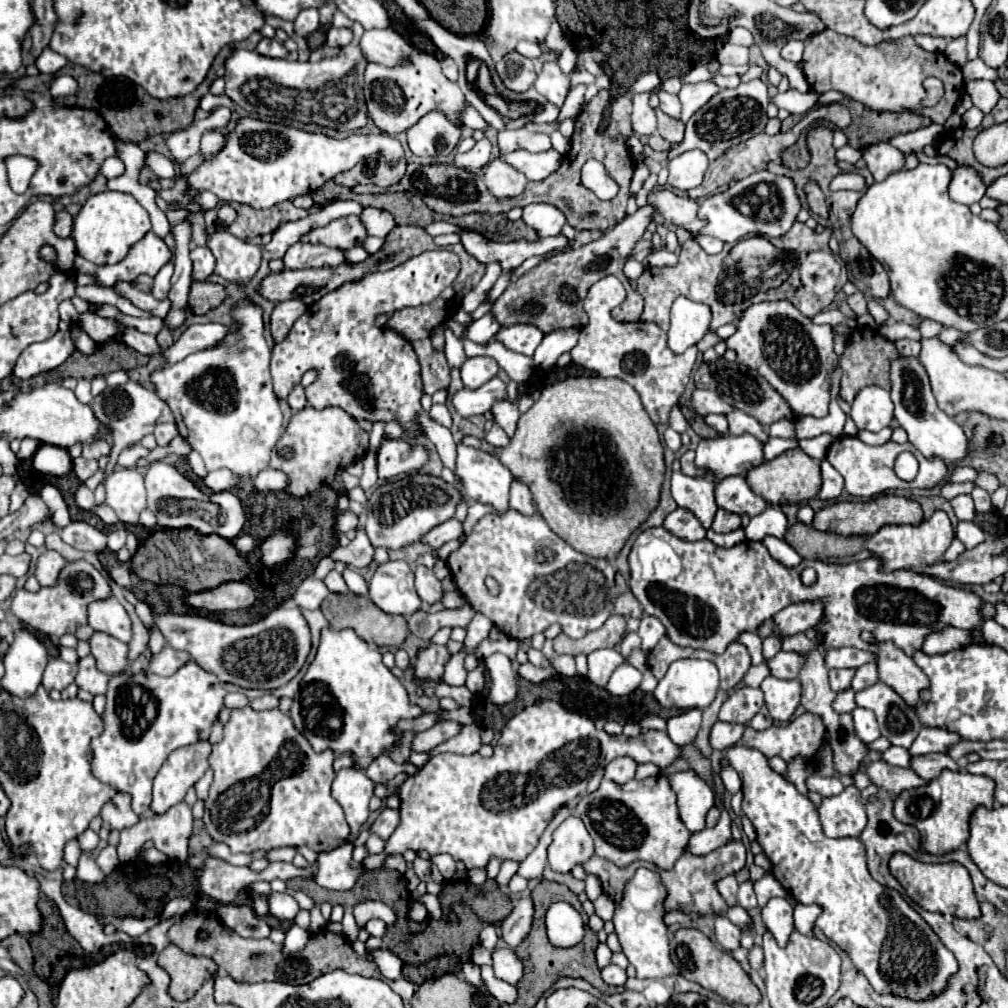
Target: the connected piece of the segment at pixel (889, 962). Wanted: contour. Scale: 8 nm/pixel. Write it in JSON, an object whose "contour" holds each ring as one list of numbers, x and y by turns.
{"contour":[[736,744,724,754,742,780,742,812,750,818,758,834,758,844,772,862,772,874,792,898,804,904,818,904,822,908,822,914,816,918,816,928,820,928,828,940,850,956,856,970,866,976,878,994,906,996,908,1000,932,1000,938,996,938,992,944,992,948,988,948,980,954,976,954,972,958,972,954,954,938,940,930,924,922,920,922,916,904,900,900,892,878,884,870,876,866,868,864,844,858,842,858,838,824,836,816,806,808,800,808,796,798,794,792,782,774,772,762,752]]}

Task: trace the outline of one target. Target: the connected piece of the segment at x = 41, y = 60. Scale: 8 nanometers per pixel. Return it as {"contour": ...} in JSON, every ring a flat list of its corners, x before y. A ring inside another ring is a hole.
{"contour":[[44,48,44,50,42,50,42,54,40,54,40,56,38,56,38,60,36,60,36,66,38,66,38,70,40,70,40,72,54,74,54,72,58,72,66,62,68,62,68,60,66,60,64,56,56,54,56,52,54,52,54,50,50,50,50,48]]}

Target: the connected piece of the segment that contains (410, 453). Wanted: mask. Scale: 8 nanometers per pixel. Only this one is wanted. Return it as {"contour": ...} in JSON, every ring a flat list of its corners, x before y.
{"contour":[[388,436,382,438,376,456,378,456,378,478,386,481,420,470,430,460,430,454,424,446,410,444,404,438,388,438]]}

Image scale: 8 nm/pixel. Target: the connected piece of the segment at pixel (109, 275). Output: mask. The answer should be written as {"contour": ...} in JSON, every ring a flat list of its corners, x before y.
{"contour":[[150,230,140,242,136,242,130,248,128,256,124,260,120,260,118,264,114,264,114,266,96,266,96,264,90,264,88,260,84,260,82,256,76,256,72,272,88,272,88,274,98,278,100,286,112,286,118,280,132,282,140,274,156,276,156,272,170,258,172,258,172,250,166,246,164,238,156,236]]}

